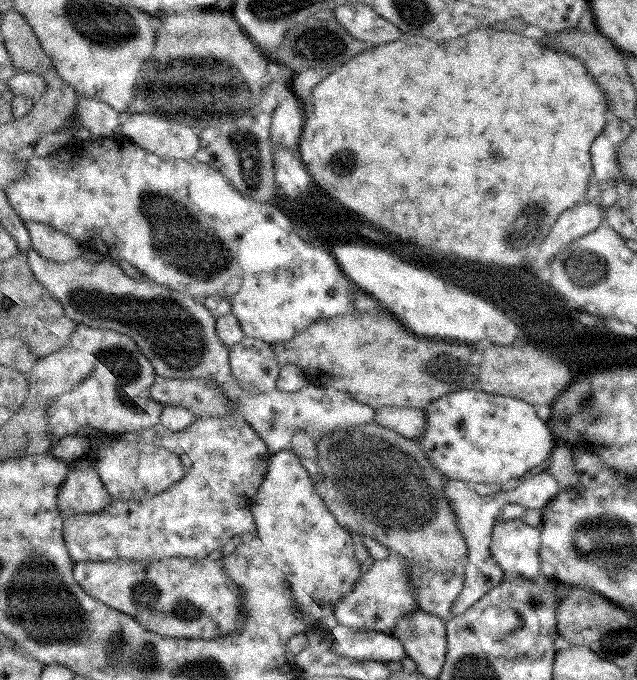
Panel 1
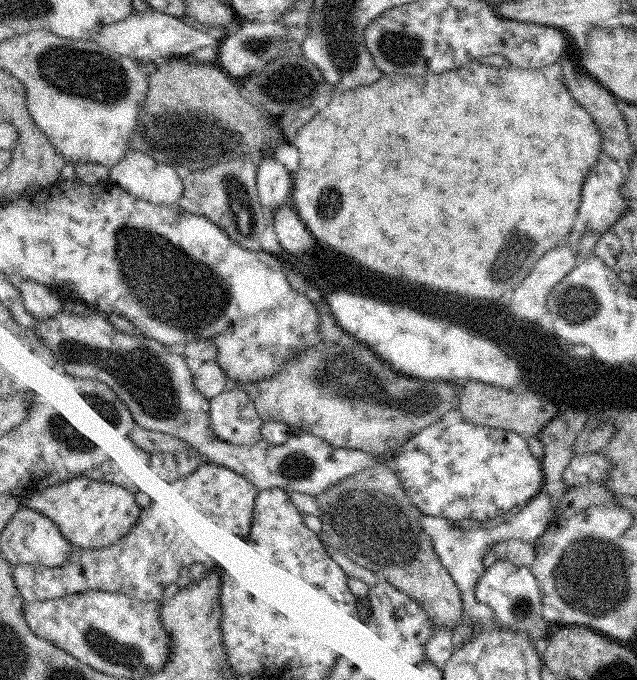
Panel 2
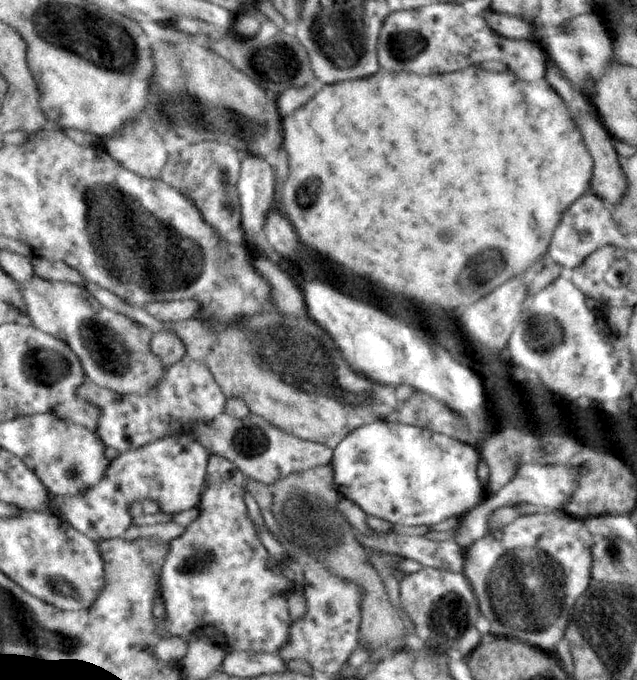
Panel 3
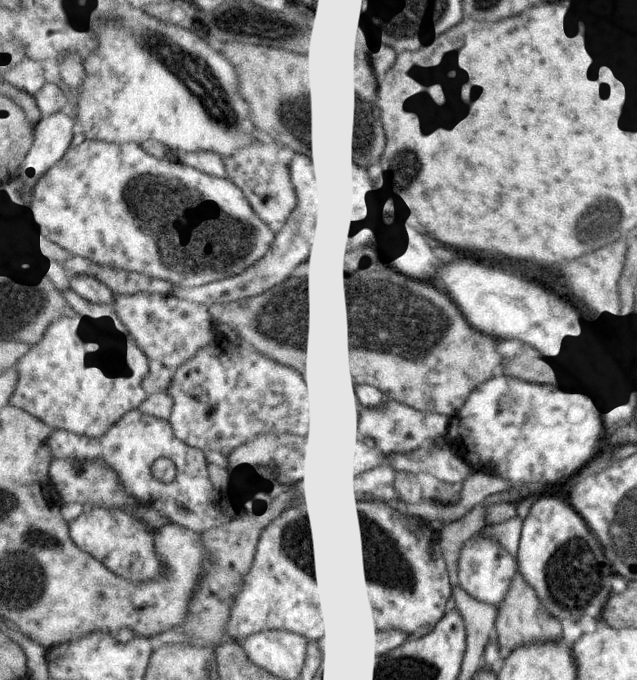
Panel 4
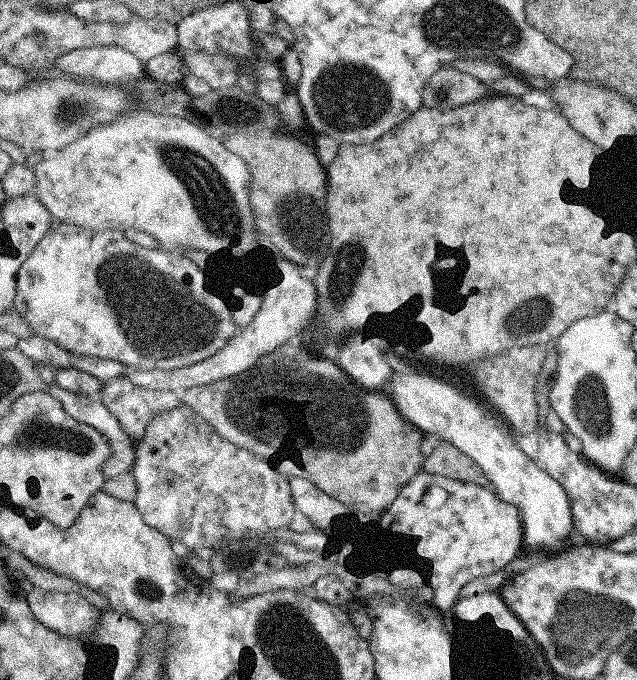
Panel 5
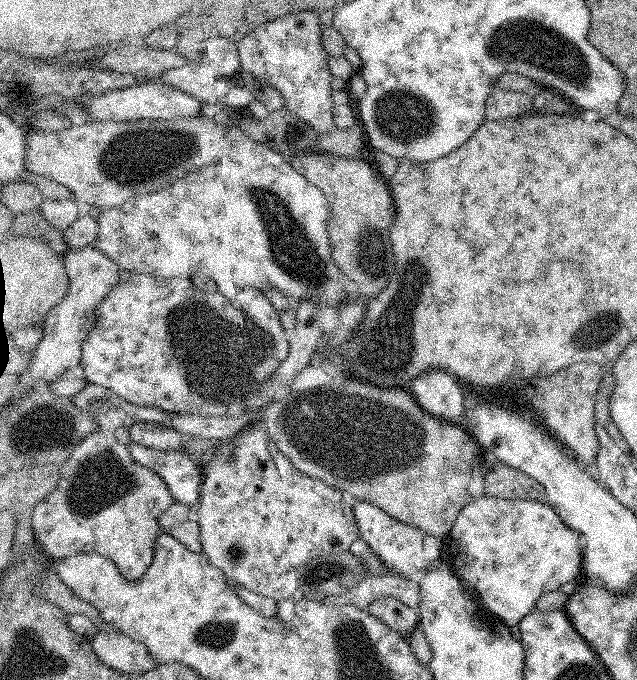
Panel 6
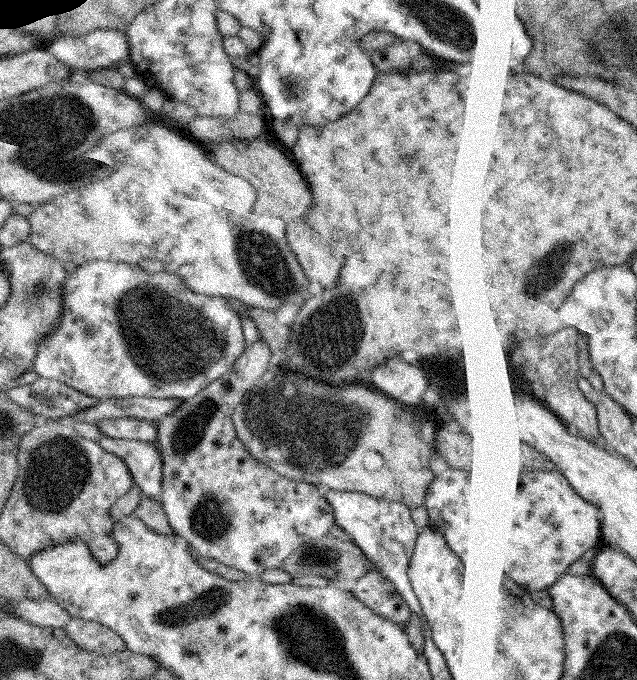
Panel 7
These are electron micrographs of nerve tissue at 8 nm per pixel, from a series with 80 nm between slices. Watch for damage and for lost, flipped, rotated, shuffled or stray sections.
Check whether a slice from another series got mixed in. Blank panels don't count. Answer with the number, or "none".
none

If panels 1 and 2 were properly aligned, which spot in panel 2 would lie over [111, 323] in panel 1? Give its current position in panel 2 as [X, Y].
[96, 370]

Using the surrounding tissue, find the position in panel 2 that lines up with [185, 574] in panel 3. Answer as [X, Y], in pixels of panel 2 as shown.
[236, 625]

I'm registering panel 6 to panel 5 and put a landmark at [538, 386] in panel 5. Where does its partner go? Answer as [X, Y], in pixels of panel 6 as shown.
[599, 404]

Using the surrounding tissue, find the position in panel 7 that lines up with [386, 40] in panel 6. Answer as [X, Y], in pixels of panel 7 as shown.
[271, 14]

